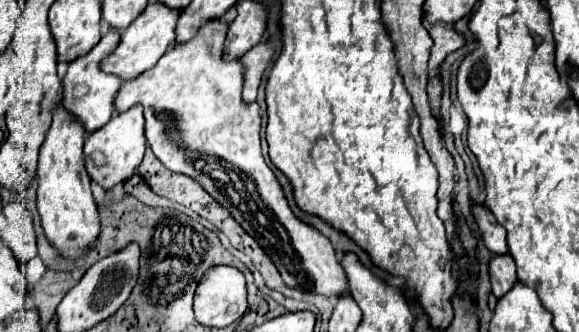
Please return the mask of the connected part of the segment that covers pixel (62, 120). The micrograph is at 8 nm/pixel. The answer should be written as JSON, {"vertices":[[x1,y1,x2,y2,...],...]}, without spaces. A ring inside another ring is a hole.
{"vertices":[[60,100,52,110,52,124,46,132,46,140,40,146,38,156,38,212,42,218,42,228,48,240,66,258,80,256,100,232,98,210,90,190,90,176,84,168,84,136,86,130,78,118,68,114]]}

